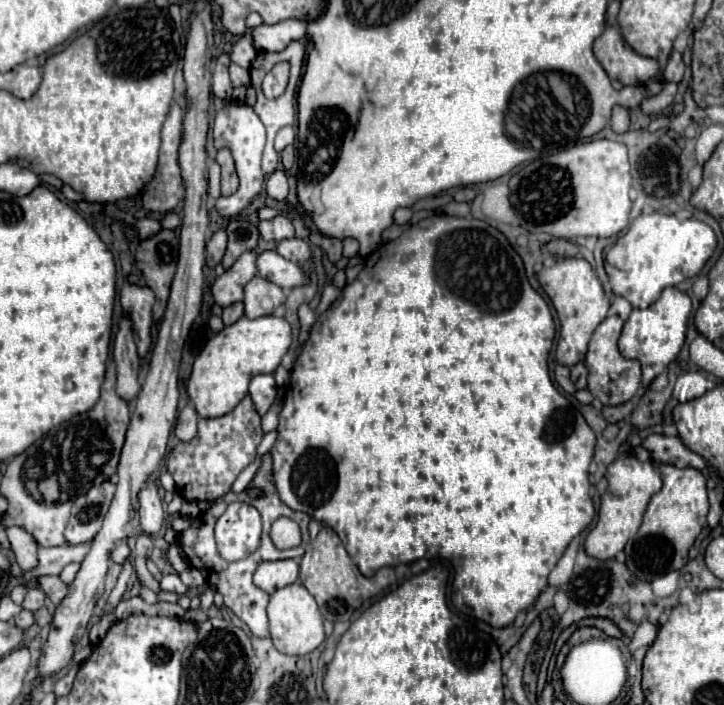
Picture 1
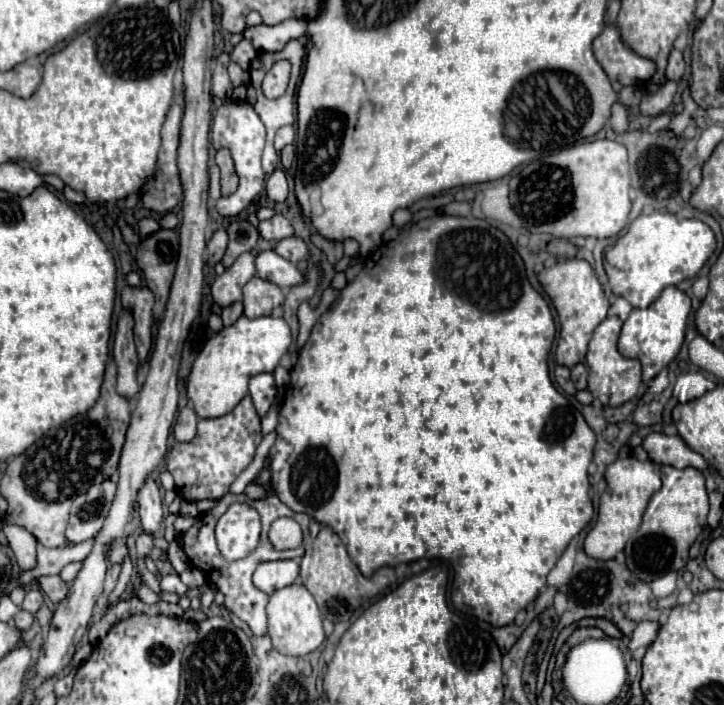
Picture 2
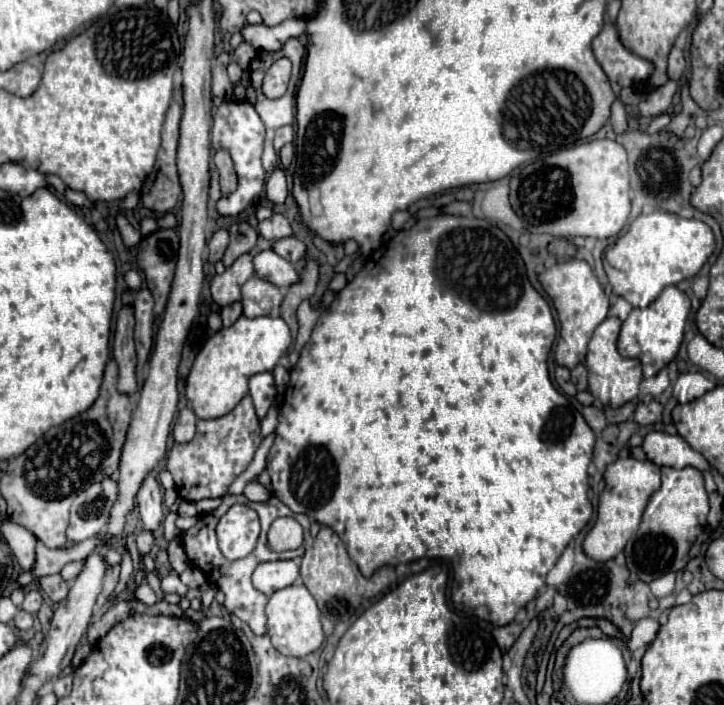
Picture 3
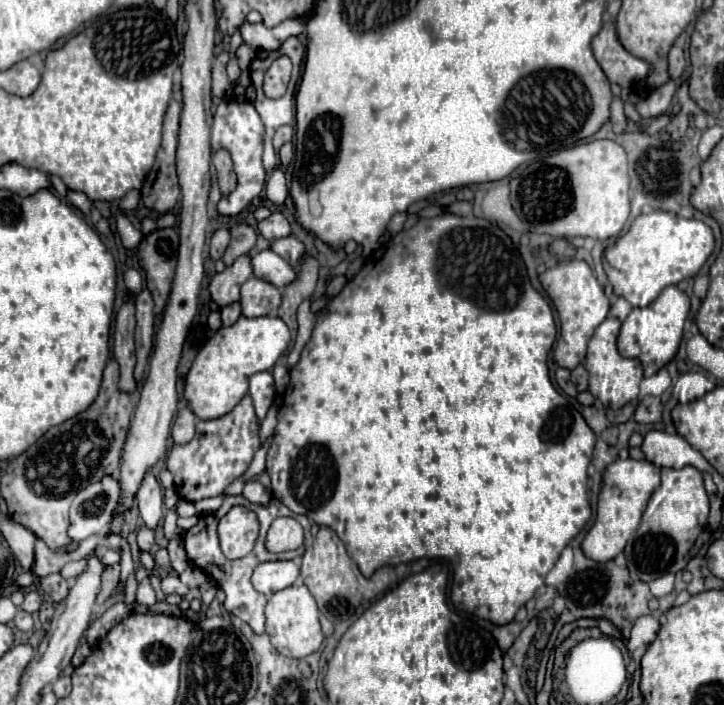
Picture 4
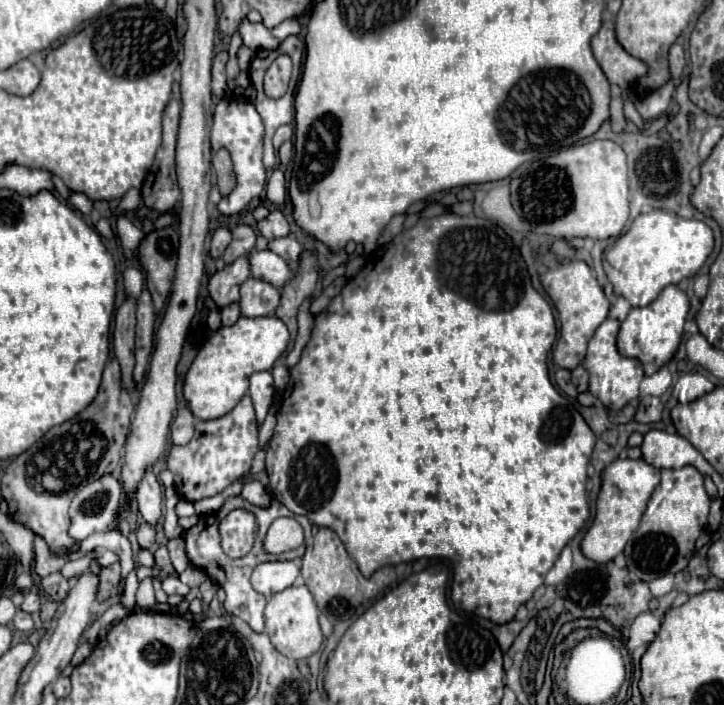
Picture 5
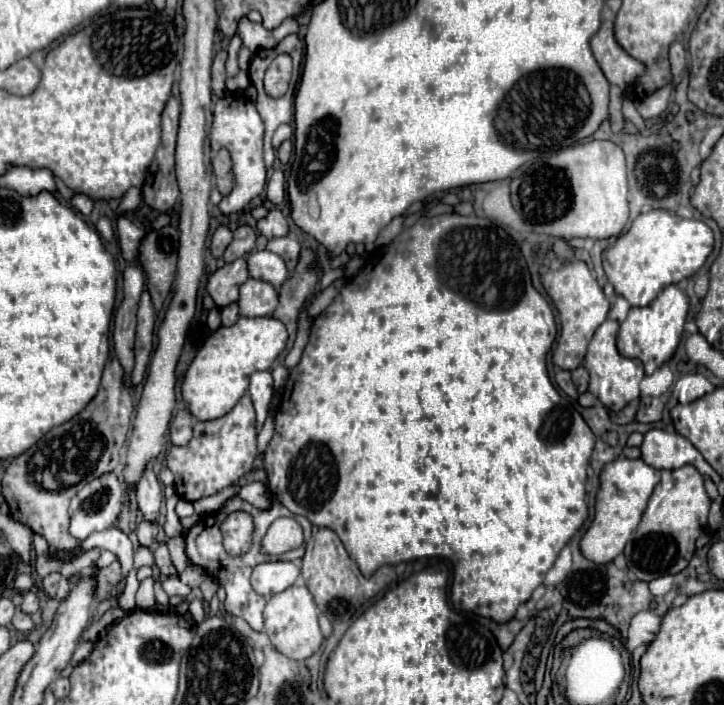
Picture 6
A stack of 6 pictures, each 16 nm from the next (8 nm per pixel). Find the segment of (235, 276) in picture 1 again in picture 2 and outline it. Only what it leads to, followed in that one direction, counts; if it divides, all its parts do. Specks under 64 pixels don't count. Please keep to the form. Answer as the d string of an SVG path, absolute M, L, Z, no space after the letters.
M244 252L232 264L232 268L228 268L222 276L216 276L216 280L212 284L212 296L214 296L214 302L218 306L224 308L224 306L230 306L230 304L242 300L242 286L252 276L256 276L254 258L256 258L256 254Z

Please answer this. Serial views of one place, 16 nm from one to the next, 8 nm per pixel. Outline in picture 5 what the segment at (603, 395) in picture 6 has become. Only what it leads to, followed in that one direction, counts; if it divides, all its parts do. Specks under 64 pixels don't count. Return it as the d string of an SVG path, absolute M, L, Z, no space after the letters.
M606 318L604 324L600 324L588 344L588 354L584 360L584 368L590 374L590 392L610 410L620 410L624 408L628 402L638 398L638 386L640 380L644 378L644 370L640 360L632 360L632 358L624 358L618 354L616 350L616 336L620 330L620 322L614 318Z

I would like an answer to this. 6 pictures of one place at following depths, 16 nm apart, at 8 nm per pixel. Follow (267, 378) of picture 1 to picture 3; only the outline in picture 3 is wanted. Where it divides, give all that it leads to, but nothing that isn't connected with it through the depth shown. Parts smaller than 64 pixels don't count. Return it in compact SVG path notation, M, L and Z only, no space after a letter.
M262 372L262 374L254 374L250 378L250 396L254 400L254 408L256 414L260 418L266 416L270 404L274 402L276 396L276 386L274 386L274 376L270 372Z

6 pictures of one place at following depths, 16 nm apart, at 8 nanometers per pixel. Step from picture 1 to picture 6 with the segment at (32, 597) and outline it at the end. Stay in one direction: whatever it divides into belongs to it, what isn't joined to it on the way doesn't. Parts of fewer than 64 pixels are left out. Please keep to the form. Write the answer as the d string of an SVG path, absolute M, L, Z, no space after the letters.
M24 592L24 602L22 602L22 606L20 606L20 610L24 610L26 614L32 614L32 612L36 612L40 608L40 600L38 600L38 594L36 592Z

